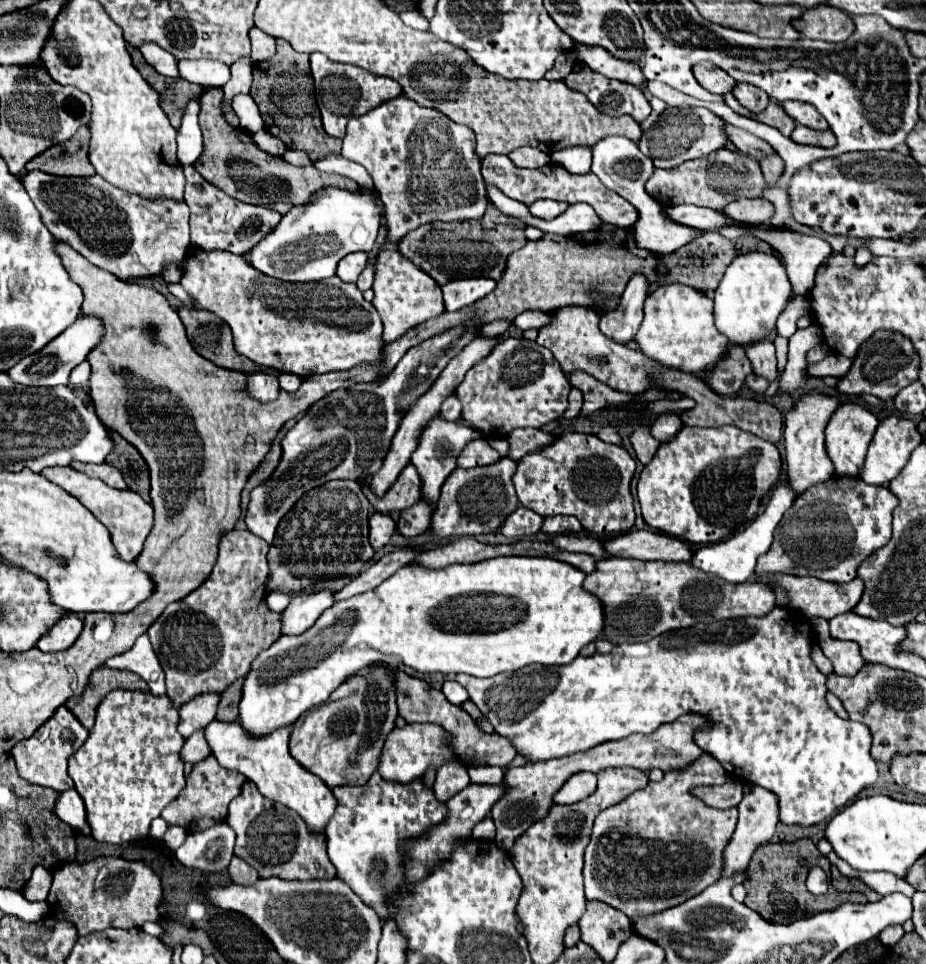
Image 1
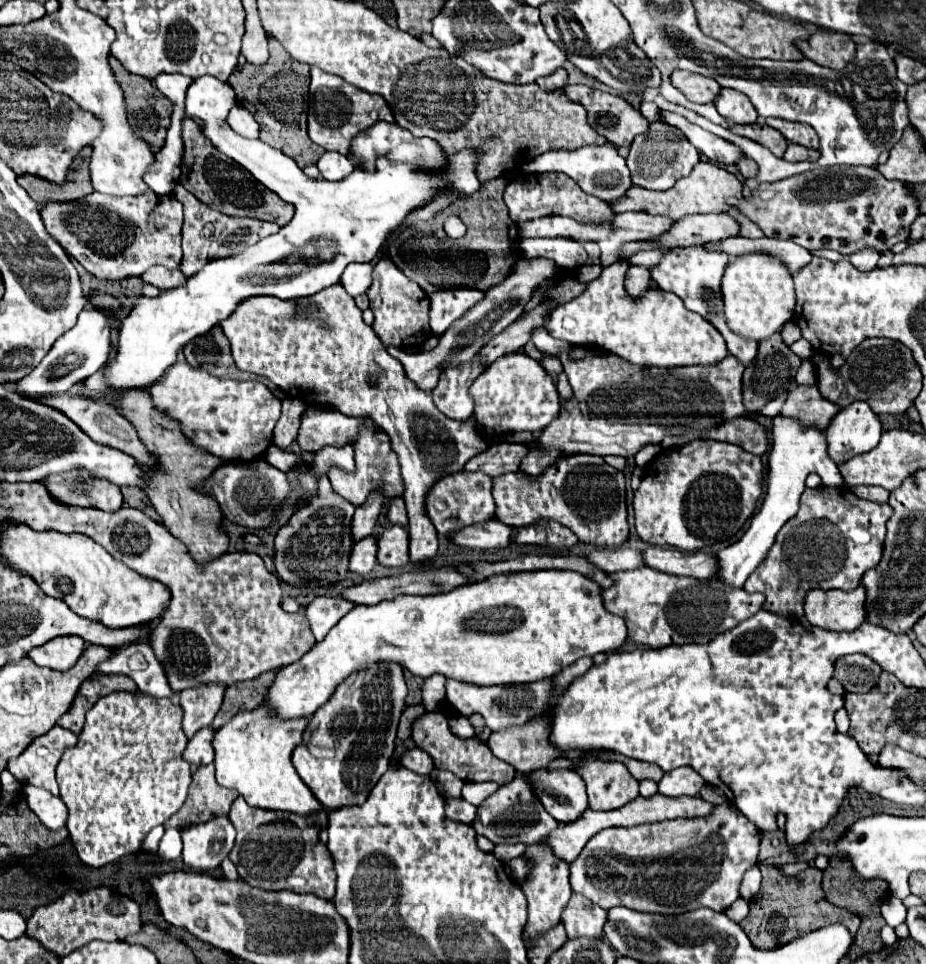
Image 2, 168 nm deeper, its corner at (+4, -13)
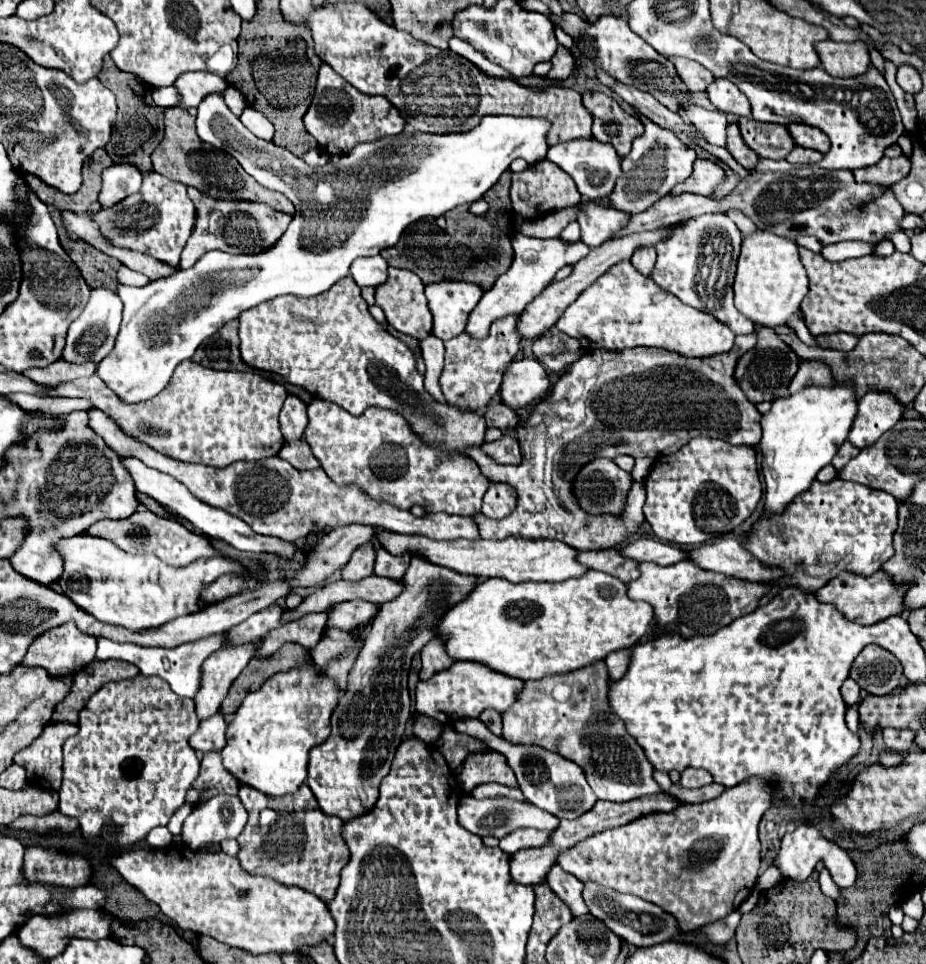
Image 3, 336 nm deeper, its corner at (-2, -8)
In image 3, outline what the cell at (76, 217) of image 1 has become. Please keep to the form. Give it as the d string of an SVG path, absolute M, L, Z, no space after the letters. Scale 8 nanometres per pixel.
M151 172L151 174L145 174L143 186L137 194L127 196L123 202L119 202L111 210L101 208L91 218L101 226L101 232L111 242L123 248L145 252L177 268L181 250L185 248L191 236L191 230L195 226L195 206L187 196L187 186Z

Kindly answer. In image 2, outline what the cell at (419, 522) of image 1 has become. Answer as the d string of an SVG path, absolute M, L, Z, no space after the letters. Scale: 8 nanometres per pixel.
M391 525L377 541L377 561L385 567L401 567L409 563L409 535L401 525Z

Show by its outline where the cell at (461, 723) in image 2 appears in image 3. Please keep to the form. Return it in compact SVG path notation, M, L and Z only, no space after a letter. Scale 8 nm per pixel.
M461 718L457 722L453 722L453 727L458 732L475 734L477 738L483 738L491 748L501 752L507 758L509 766L513 768L521 792L525 794L527 802L531 802L533 806L537 806L557 818L573 820L573 818L579 818L581 814L589 812L593 808L593 804L597 802L591 786L585 780L583 770L575 762L571 762L555 752L549 752L541 746L533 746L533 744L519 746L513 742L507 742L505 738L491 734L491 730L479 718Z

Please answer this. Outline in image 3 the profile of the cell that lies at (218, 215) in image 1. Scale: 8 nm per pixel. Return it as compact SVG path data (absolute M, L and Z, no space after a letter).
M189 188L189 198L197 208L195 230L181 254L179 268L191 268L205 252L221 250L229 254L259 254L269 250L287 230L291 216L271 210L267 204L247 200L217 200L195 188Z

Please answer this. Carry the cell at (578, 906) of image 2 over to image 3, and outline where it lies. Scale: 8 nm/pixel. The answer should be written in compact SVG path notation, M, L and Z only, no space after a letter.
M555 864L555 866L549 868L545 882L549 884L549 888L555 894L559 894L559 898L563 898L563 902L567 902L567 906L571 906L573 916L583 916L583 914L589 912L583 898L581 898L583 882L577 880L573 874L565 872L561 866Z

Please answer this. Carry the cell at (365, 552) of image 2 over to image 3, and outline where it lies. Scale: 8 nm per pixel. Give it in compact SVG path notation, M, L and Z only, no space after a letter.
M371 542L359 546L359 548L353 552L351 560L349 560L349 562L343 566L343 570L341 570L343 580L355 582L355 580L363 580L363 578L371 576L371 574L373 574L373 562L375 562L375 550L373 550Z

